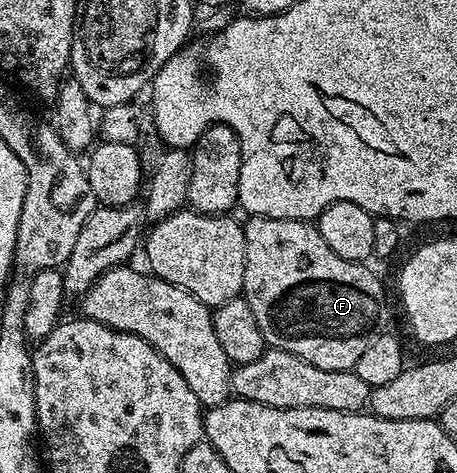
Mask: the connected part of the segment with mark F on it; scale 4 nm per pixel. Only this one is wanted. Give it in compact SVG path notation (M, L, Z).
M249 216L244 221L243 227L245 229L245 249L247 250L245 269L243 270L243 299L247 302L247 306L251 306L251 310L255 314L255 322L259 322L259 330L263 330L266 345L269 348L287 350L291 354L303 358L303 362L311 362L311 366L319 366L319 370L348 372L356 369L359 358L363 358L363 350L367 350L367 346L371 346L375 337L382 335L388 329L385 327L389 324L389 304L385 301L385 288L381 285L380 278L371 269L365 268L369 266L364 263L356 264L347 258L339 258L339 254L335 254L335 250L331 250L331 246L327 246L327 242L323 242L323 234L319 234L316 223L307 220Z

